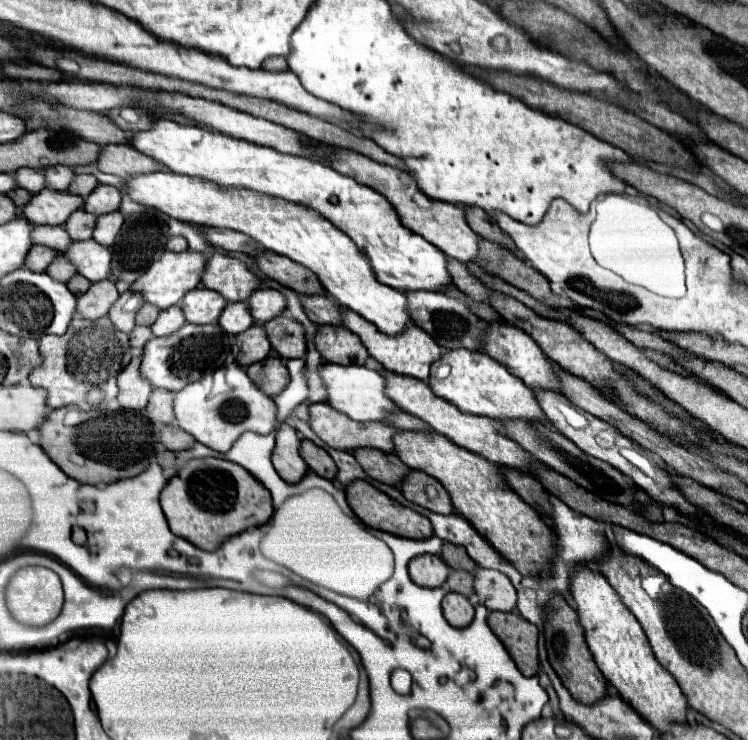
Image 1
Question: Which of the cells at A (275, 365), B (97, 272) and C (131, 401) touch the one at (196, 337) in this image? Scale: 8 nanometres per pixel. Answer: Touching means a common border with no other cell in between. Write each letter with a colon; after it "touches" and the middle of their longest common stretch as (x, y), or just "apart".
A: apart
B: apart
C: touches (142, 374)

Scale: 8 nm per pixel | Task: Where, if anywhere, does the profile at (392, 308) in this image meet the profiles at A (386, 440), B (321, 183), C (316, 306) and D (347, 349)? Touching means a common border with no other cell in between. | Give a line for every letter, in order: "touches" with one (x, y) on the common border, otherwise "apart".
A: apart
B: touches (303, 206)
C: touches (335, 299)
D: apart

